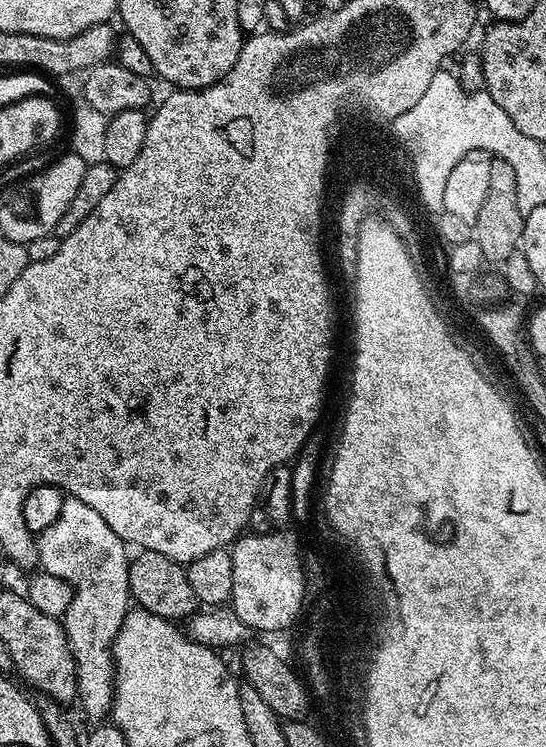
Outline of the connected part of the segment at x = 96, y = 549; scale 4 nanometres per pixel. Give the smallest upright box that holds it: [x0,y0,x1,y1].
[36,494,130,713]

